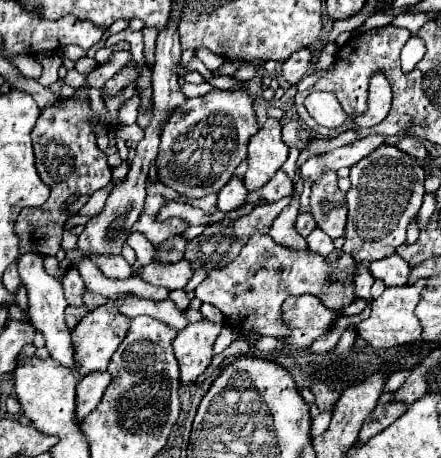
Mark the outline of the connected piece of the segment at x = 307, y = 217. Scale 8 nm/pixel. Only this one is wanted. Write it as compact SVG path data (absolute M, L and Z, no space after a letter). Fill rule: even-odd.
M303 212L303 214L297 216L295 226L297 226L297 230L299 230L301 236L309 236L309 232L311 232L317 224L315 224L315 220L313 220L313 216L311 216L309 212Z

